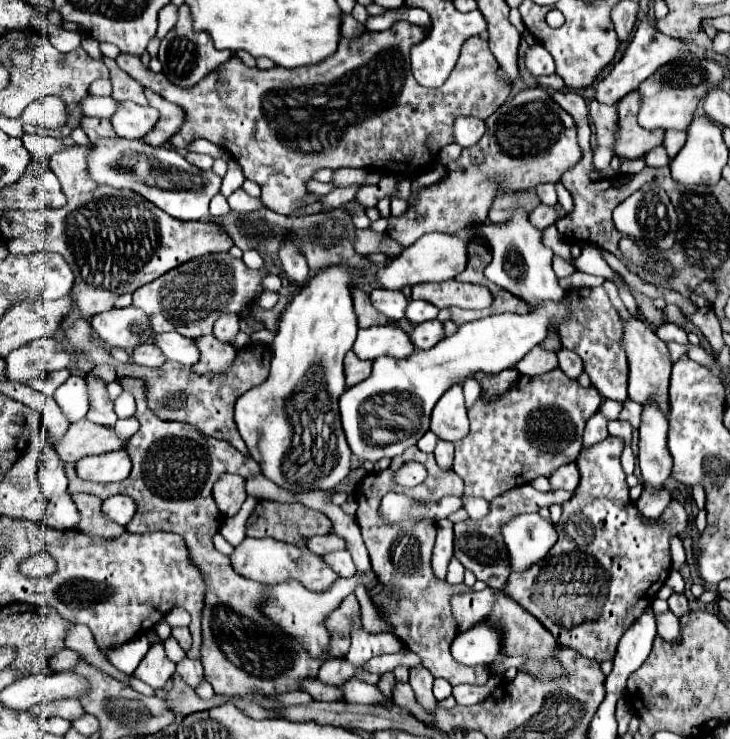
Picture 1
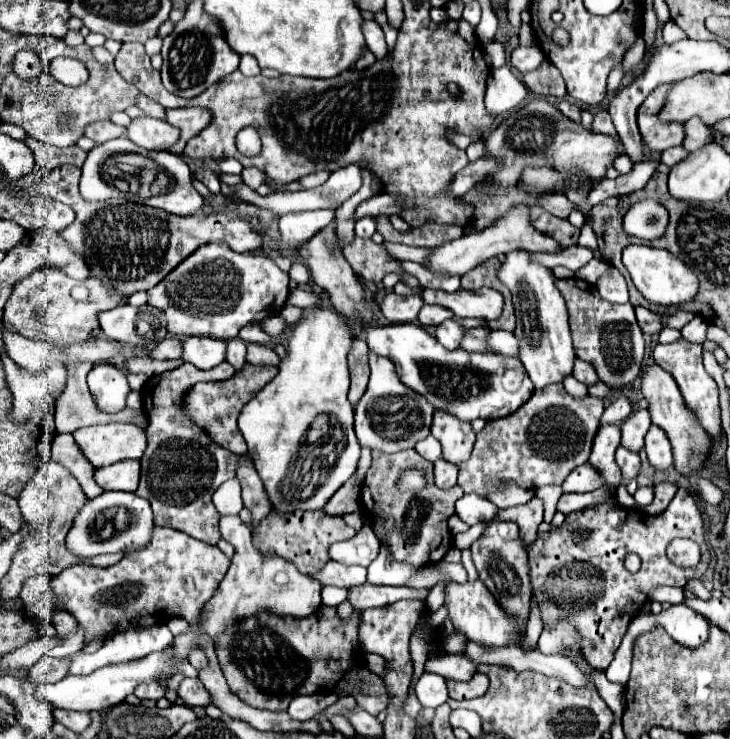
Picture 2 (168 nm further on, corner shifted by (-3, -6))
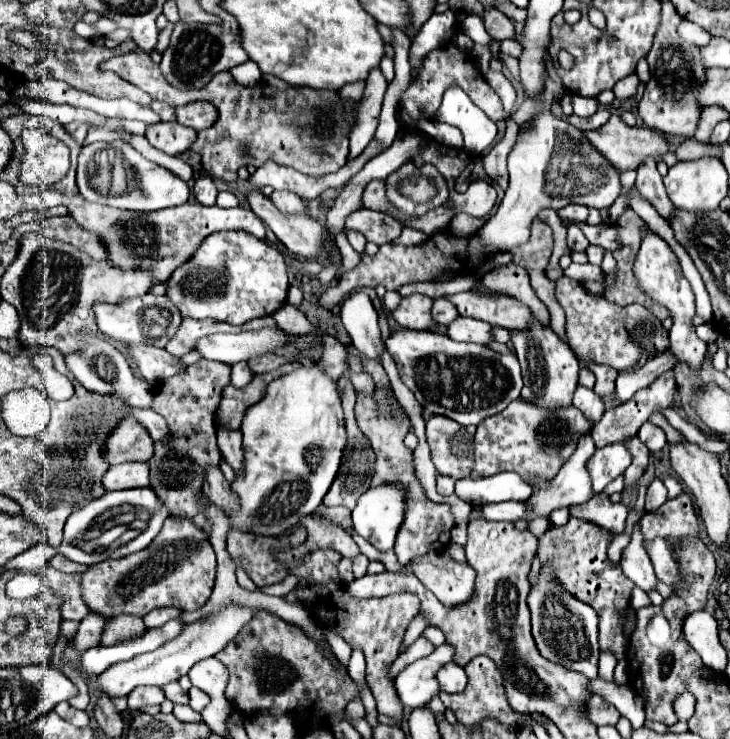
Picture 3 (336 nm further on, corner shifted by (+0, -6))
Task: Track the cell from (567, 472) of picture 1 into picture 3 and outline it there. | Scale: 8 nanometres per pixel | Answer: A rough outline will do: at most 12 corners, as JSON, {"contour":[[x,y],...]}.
{"contour":[[624,442],[598,448],[588,460],[600,494],[630,466]]}

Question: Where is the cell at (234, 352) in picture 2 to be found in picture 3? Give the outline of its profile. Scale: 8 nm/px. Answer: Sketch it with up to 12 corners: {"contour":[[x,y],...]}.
{"contour":[[246,362],[232,364],[232,386],[244,388],[252,380]]}

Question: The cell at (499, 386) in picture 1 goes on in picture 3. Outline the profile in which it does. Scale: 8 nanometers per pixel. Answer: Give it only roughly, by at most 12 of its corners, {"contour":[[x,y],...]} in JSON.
{"contour":[[398,330],[386,348],[432,416],[476,426],[520,398],[514,354]]}

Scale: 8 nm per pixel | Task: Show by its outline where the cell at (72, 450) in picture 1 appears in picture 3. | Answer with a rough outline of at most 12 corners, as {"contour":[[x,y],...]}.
{"contour":[[134,418],[110,434],[108,464],[148,462],[154,440]]}

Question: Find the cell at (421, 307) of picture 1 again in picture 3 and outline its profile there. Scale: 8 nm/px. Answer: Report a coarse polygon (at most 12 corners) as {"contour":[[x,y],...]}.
{"contour":[[448,298],[434,300],[432,316],[438,324],[450,324],[460,314]]}

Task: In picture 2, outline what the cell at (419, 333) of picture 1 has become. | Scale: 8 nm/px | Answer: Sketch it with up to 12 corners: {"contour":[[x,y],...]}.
{"contour":[[445,320],[435,336],[447,350],[459,348],[465,330]]}

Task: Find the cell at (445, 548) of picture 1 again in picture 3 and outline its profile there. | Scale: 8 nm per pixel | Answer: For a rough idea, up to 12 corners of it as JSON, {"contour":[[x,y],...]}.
{"contour":[[416,616],[404,634],[404,648],[422,634],[428,624]]}

